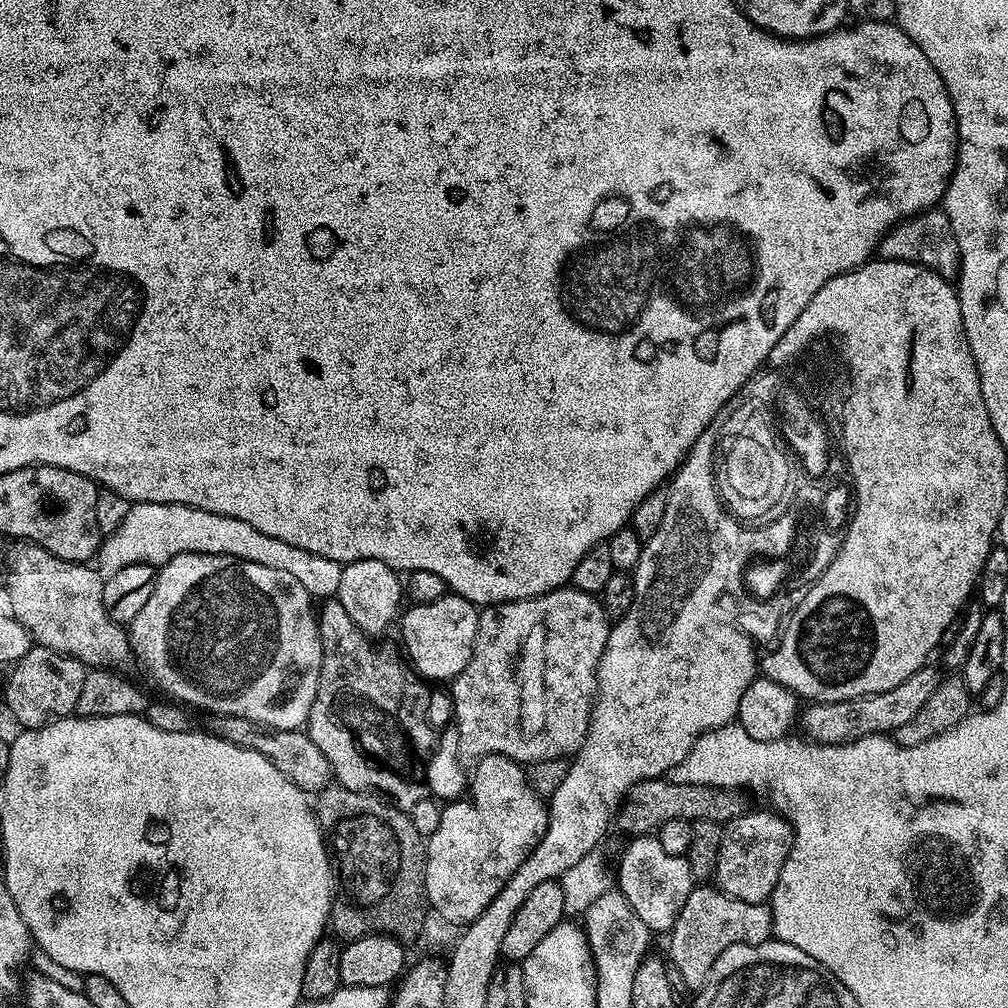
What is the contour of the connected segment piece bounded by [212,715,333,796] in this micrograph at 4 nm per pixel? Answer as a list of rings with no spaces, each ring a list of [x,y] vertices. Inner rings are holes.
[[[234,715],[216,716],[213,721],[214,728],[212,730],[216,736],[231,744],[240,745],[262,754],[267,760],[274,762],[274,766],[278,767],[282,774],[290,778],[307,795],[318,794],[331,785],[333,775],[329,760],[305,731],[299,729],[282,731],[268,728],[264,724],[256,723],[250,719],[238,718]]]

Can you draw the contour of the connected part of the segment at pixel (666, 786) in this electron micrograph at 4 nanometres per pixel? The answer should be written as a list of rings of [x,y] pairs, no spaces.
[[[667,778],[643,780],[633,784],[624,795],[624,801],[616,809],[614,817],[615,831],[625,832],[625,837],[635,838],[655,833],[666,822],[686,820],[709,820],[718,825],[725,825],[729,820],[740,816],[746,810],[746,804],[739,791],[734,788],[715,788],[697,784],[679,784]]]

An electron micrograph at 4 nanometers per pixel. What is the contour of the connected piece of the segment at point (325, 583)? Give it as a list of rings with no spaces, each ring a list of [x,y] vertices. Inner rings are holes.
[[[133,503],[120,525],[103,537],[98,549],[98,568],[105,577],[110,577],[126,566],[163,566],[178,554],[191,552],[233,556],[246,562],[258,562],[258,566],[283,570],[313,598],[335,597],[342,575],[342,565],[337,560],[302,550],[302,546],[290,546],[290,542],[282,542],[282,538],[270,538],[270,534],[262,534],[262,530],[250,526],[250,522],[242,522],[242,518],[230,518],[226,514],[214,514],[185,504]]]

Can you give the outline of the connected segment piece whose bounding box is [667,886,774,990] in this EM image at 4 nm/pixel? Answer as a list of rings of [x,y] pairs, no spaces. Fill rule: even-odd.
[[[696,886],[693,887],[690,898],[686,898],[686,906],[682,906],[667,937],[667,959],[678,980],[680,975],[680,980],[686,987],[698,990],[706,982],[722,950],[735,944],[761,944],[773,939],[773,936],[772,910],[767,903],[742,902],[738,898],[727,896],[715,886]]]

